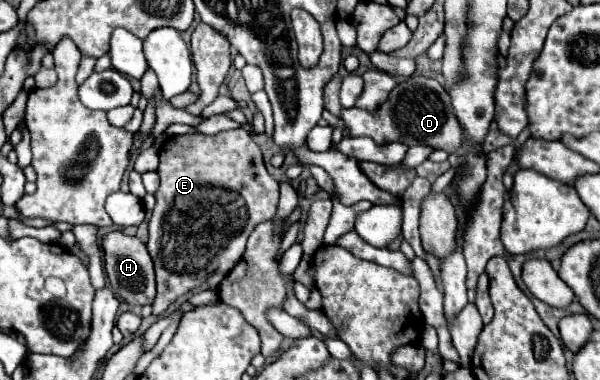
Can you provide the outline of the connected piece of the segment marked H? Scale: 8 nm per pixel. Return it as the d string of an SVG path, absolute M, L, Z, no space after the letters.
M114 230L102 238L102 248L104 248L106 274L114 294L124 302L128 302L130 306L152 304L156 298L156 280L154 280L154 262L148 254L146 244L138 236L128 236L120 230Z

